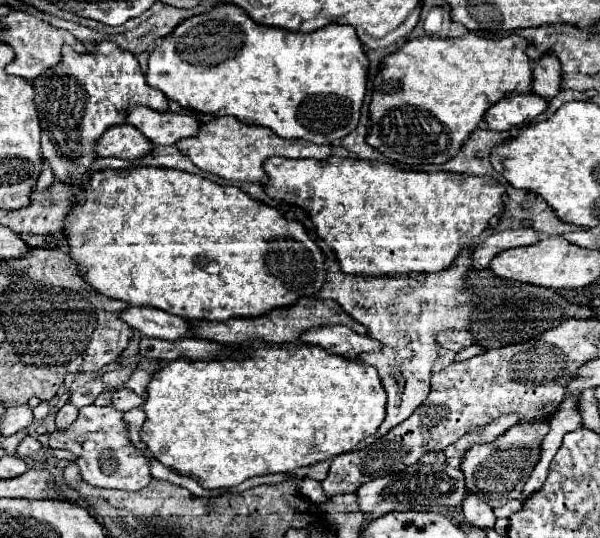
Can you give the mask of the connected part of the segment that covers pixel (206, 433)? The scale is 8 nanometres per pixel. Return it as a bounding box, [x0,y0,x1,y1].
[141,342,385,488]

